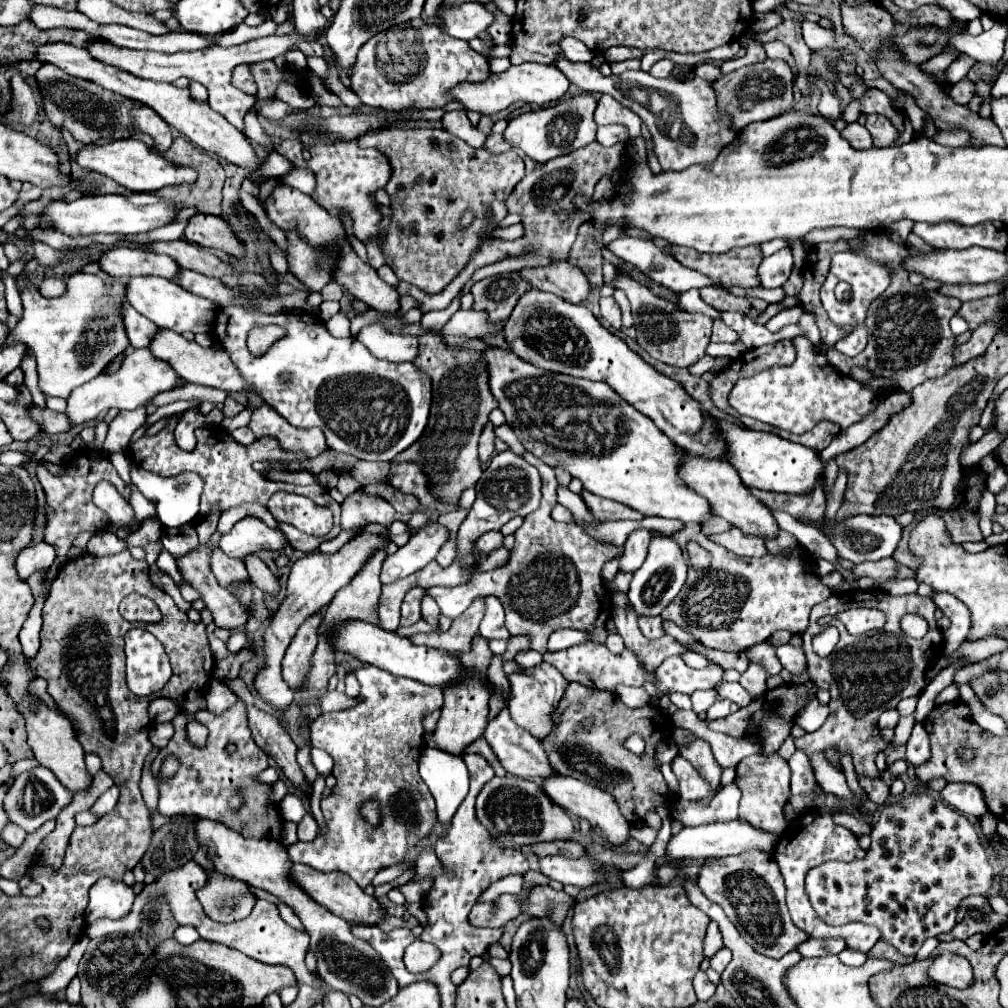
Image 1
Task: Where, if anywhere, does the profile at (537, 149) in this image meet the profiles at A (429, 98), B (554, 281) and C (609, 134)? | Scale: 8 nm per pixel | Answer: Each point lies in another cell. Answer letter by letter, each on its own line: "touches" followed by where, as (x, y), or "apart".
A: apart
B: apart
C: touches (595, 133)

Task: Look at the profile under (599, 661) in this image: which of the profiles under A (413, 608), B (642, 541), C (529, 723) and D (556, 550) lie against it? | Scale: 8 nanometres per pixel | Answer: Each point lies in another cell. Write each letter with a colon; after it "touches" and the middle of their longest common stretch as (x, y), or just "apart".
A: apart
B: apart
C: touches (557, 670)
D: touches (596, 642)

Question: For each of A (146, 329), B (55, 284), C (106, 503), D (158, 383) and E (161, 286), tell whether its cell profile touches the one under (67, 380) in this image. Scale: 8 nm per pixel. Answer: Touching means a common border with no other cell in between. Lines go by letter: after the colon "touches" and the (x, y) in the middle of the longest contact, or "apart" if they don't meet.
A: touches (124, 324)
B: touches (50, 297)
C: apart
D: touches (82, 384)
E: touches (126, 289)

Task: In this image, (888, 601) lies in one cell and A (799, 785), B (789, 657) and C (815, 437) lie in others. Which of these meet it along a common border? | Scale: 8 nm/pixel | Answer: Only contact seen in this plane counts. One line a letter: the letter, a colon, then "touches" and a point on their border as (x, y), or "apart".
A: touches (803, 751)
B: touches (805, 657)
C: apart

